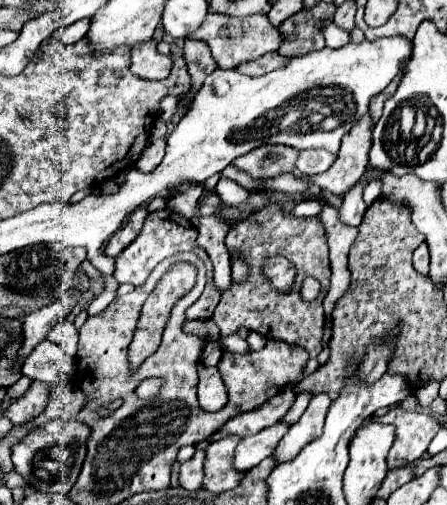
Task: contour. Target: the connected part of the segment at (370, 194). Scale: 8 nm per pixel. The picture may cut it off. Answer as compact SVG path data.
M374 178L374 180L370 180L368 186L364 188L364 202L370 206L370 202L376 200L376 198L380 198L380 196L382 196L382 182L380 182L378 178Z

